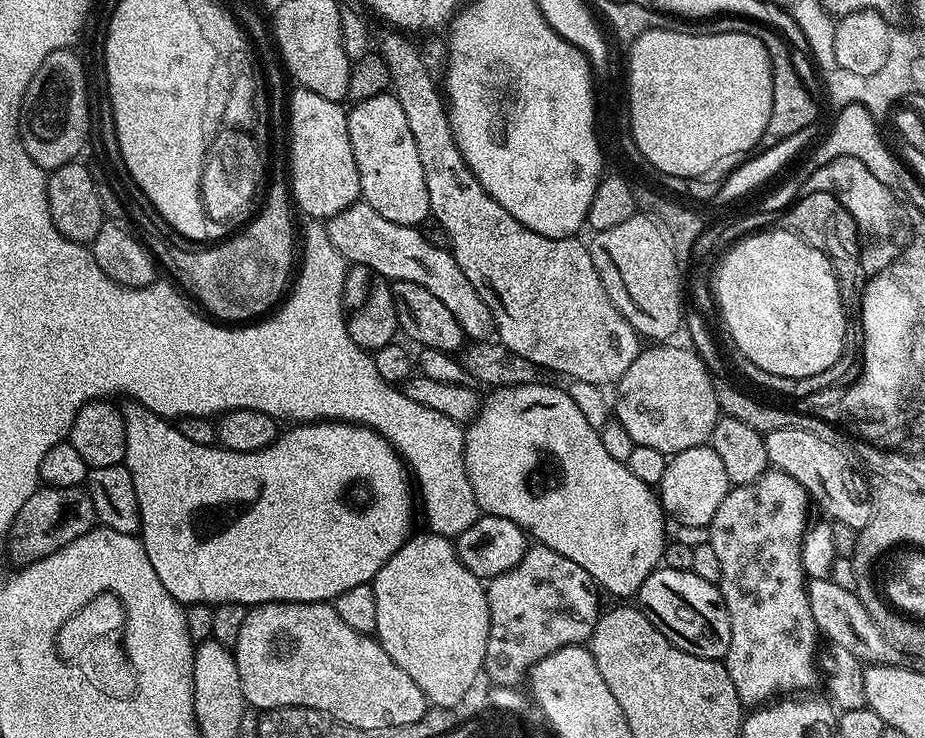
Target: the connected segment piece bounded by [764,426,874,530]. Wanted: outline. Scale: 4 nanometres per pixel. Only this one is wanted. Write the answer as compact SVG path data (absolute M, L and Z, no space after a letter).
M782 426L764 433L766 458L773 469L790 474L808 492L809 497L837 525L859 530L871 520L874 507L866 499L866 482L859 471L852 469L848 456L832 440L820 436L819 431L794 430L794 426Z

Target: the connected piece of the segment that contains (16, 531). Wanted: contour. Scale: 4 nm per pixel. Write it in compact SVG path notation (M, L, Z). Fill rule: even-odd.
M40 486L40 489L34 492L23 497L23 504L16 510L16 516L12 519L12 529L8 531L6 547L12 551L14 559L20 560L19 562L41 560L43 556L62 550L62 546L74 542L74 538L82 538L82 534L97 527L94 502L90 493L83 487Z

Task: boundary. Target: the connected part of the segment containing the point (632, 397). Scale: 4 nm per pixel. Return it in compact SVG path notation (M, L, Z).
M660 342L655 346L648 346L652 348L645 347L638 354L638 358L634 358L634 362L630 362L630 370L626 370L626 374L622 374L622 378L617 380L614 385L614 391L616 391L616 400L614 396L614 418L622 425L623 429L626 430L626 434L630 434L630 438L638 446L651 446L653 450L658 450L665 454L675 454L682 450L705 447L705 445L711 441L714 426L720 421L722 415L720 407L718 406L718 398L714 394L714 376L708 365L701 360L698 353L691 347L675 348L674 345L675 343L672 342Z

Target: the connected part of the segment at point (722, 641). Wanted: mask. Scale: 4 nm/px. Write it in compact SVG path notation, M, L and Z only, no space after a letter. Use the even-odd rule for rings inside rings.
M657 567L646 582L642 582L638 607L674 646L698 658L723 661L727 657L732 633L730 614L719 587L706 582L706 578L698 578L698 574L691 571Z

